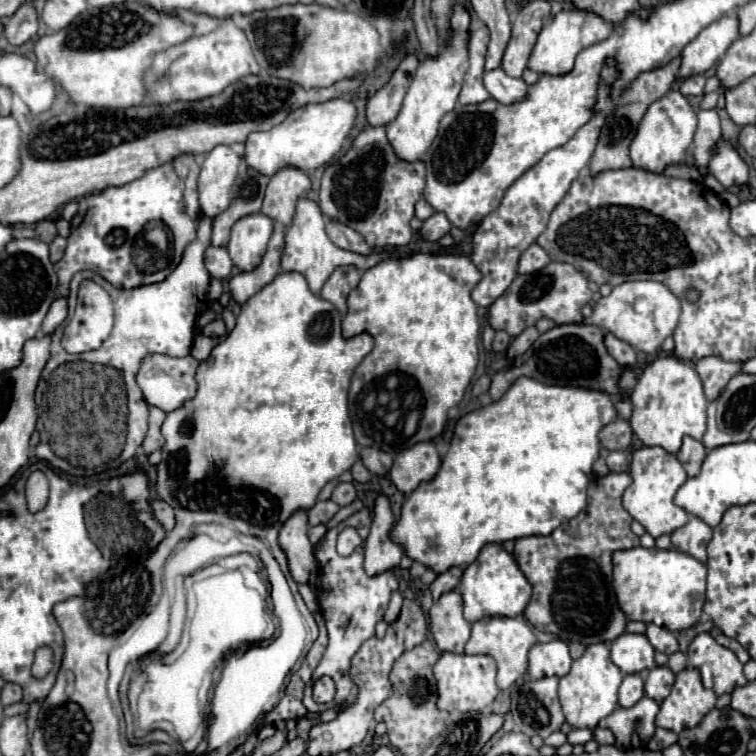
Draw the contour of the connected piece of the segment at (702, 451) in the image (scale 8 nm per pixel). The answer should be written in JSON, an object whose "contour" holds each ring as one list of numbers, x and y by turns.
{"contour":[[683,437,683,447,677,453,677,459,679,459,679,463,683,465,683,469,687,471,689,477,699,475,705,455,707,455,707,449,703,447,701,441,697,441,693,437]]}

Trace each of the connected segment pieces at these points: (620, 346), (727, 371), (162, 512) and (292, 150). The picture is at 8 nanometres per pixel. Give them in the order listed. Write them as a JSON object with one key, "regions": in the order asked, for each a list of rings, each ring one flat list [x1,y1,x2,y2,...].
{"regions":[[[607,333,607,335,605,335,605,345,607,345,609,355,611,355,621,367,633,367,633,365,635,365,637,353,635,353,635,349,633,349,629,343,625,343,625,341,617,339,615,335]],[[705,357,695,365,695,371,701,377,703,391,707,395,707,401,715,401,723,387,731,381,735,373,739,373,741,363,729,363,719,357]],[[151,501,149,503,149,507,151,507,151,513,153,513,153,517,155,517,155,521,165,529,165,531,171,531,173,527,175,527,175,519,173,519,173,509,167,505,167,503,163,503,163,501]],[[329,99,325,103,311,103,307,107,299,107,287,115,283,123,269,131,255,131,245,141,245,161,249,167,257,169,263,175,273,175,281,167,291,165,303,171,317,169,329,163,343,147,349,131,355,125,357,107,351,99]]]}

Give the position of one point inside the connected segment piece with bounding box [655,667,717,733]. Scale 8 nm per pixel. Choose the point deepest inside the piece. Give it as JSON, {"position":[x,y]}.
{"position":[688,702]}

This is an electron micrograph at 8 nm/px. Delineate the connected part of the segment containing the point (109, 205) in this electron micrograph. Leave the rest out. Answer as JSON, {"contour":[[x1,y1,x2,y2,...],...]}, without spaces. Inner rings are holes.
{"contour":[[165,163,161,167,149,169,141,179,135,179,123,187,109,187,101,193,79,199,79,211,71,219,71,235,67,237,67,249,61,261,55,265,61,295,67,297,71,277,83,269,99,273,113,287,121,289,133,289,139,285,151,285,167,279,167,275,177,267,185,247,195,239,197,233,197,223,185,213,183,189,185,189,183,179,179,179,171,163],[149,221,163,221,171,229,173,251,171,255,165,255,167,263,161,265,159,271,139,273,131,255,133,239]]}

